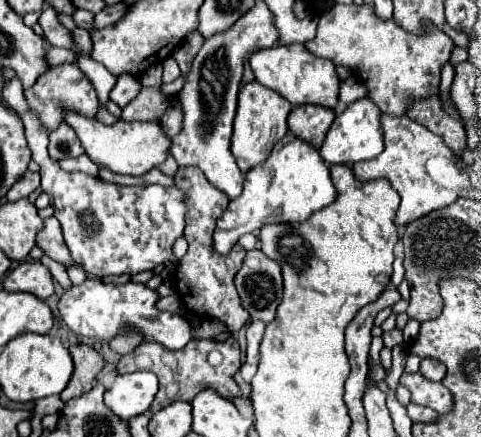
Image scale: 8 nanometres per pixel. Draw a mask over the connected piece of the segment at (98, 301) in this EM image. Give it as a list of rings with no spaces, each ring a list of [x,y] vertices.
[[[87,278],[83,284],[67,288],[57,308],[61,312],[63,322],[79,336],[111,342],[119,334],[127,334],[133,328],[139,334],[143,334],[145,342],[157,342],[167,350],[181,350],[191,340],[191,326],[183,316],[161,312],[157,308],[157,300],[159,300],[157,290],[151,290],[145,284],[137,282],[111,284]]]

